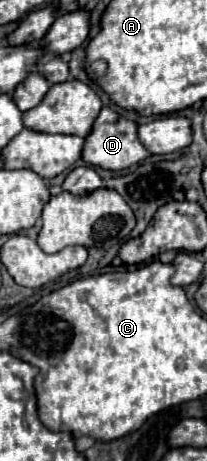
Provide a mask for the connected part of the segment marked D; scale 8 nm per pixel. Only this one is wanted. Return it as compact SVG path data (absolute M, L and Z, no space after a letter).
M102 107L98 117L94 119L92 131L84 139L82 159L88 165L94 165L94 167L102 167L102 169L110 169L110 171L120 171L120 169L126 169L130 165L146 159L148 155L150 153L146 151L146 147L138 141L138 125L134 121L130 121L130 119L120 117L110 107Z

